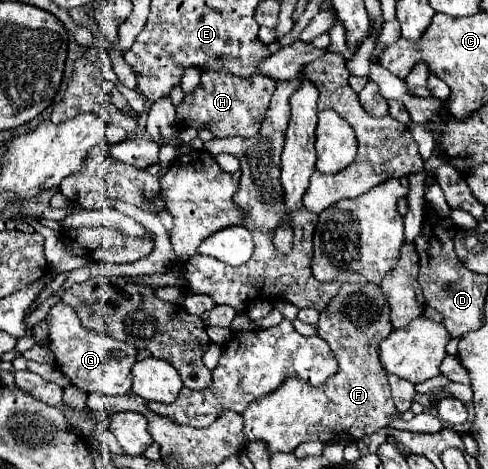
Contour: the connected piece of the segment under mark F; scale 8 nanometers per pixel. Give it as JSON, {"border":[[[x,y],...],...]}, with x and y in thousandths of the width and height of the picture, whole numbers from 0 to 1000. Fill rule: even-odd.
{"border":[[[705,603],[693,616],[693,629],[672,646],[668,663],[656,667],[656,680],[648,689],[652,719],[660,719],[676,744],[684,748],[684,761],[693,765],[693,795],[680,800],[680,808],[668,808],[660,825],[639,825],[635,817],[619,817],[619,808],[586,808],[570,834],[541,842],[537,851],[525,851],[508,864],[508,872],[496,881],[500,889],[500,928],[508,940],[516,936],[541,936],[549,945],[549,957],[557,966],[594,966],[615,945],[635,940],[652,928],[652,936],[664,940],[738,940],[746,928],[762,928],[803,902],[799,885],[816,881],[799,842],[799,821],[791,808],[791,791],[779,783],[775,770],[775,731],[791,723],[803,706],[799,689],[799,650],[791,642],[791,629],[783,625],[779,608],[750,603],[750,608],[721,608]]]}

